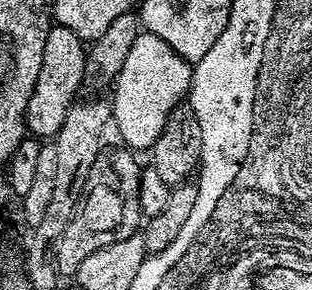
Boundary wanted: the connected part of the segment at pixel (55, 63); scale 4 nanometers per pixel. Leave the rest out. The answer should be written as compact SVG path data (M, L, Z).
M53 24L46 36L46 49L42 52L42 68L38 71L38 84L26 108L26 126L33 135L54 136L66 120L66 112L77 101L80 85L86 79L86 43L74 36L70 28Z

